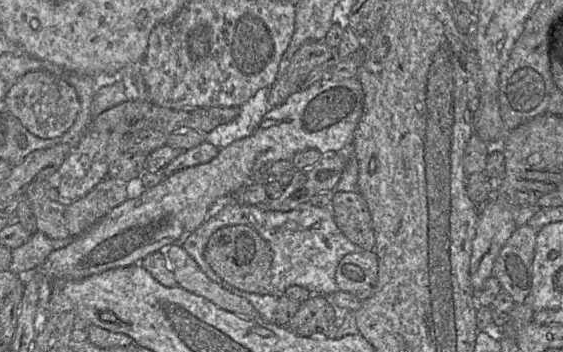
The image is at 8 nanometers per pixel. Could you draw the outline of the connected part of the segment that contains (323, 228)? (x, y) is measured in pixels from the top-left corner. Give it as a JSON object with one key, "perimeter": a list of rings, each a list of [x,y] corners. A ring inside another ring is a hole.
{"perimeter":[[[229,199],[218,206],[204,223],[186,238],[182,246],[212,281],[248,300],[259,313],[260,319],[266,323],[275,323],[278,296],[285,295],[285,290],[290,286],[304,287],[311,294],[332,295],[340,291],[335,280],[338,264],[344,256],[363,250],[338,228],[330,206],[319,208],[307,202],[293,210],[282,212],[262,210],[256,205],[239,204]],[[232,225],[247,225],[255,229],[269,244],[273,252],[271,274],[275,295],[258,295],[239,290],[221,279],[205,260],[204,250],[210,237],[218,229]]]}

